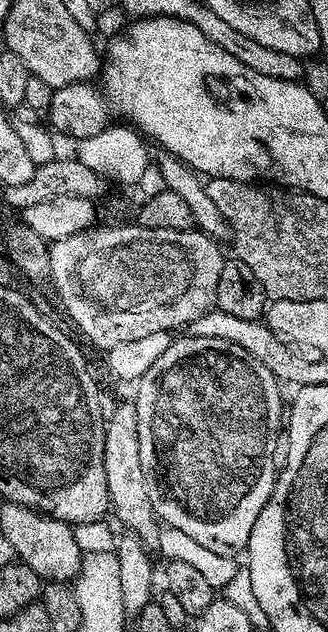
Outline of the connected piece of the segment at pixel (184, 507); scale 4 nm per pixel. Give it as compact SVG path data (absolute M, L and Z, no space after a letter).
M175 337L170 343L168 352L144 372L144 376L136 383L138 398L133 399L138 417L138 431L140 432L140 465L144 468L144 480L148 480L148 496L152 500L152 508L155 514L167 527L180 529L187 536L208 548L211 552L221 556L235 557L241 555L246 549L248 540L252 536L252 524L256 524L256 516L268 504L270 493L274 491L276 481L276 462L274 466L274 453L278 450L278 425L284 422L284 402L282 406L282 394L280 383L260 360L256 360L240 344L232 344L228 340L212 340L211 338L186 338Z

